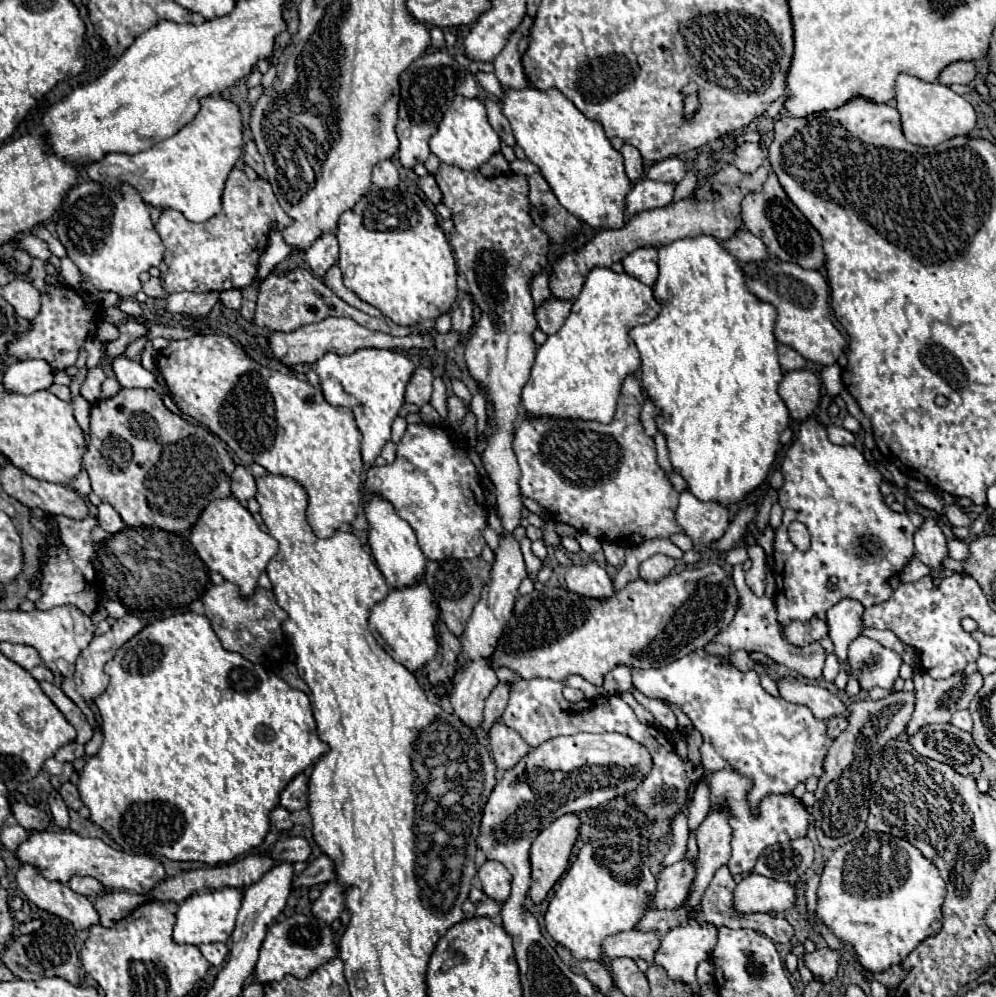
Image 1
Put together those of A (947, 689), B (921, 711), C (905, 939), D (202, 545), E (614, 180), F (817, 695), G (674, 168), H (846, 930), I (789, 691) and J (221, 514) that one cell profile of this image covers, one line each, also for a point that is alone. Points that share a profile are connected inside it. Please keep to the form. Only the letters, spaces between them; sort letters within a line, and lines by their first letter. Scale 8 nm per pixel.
A B
C H
D J
E
F I
G

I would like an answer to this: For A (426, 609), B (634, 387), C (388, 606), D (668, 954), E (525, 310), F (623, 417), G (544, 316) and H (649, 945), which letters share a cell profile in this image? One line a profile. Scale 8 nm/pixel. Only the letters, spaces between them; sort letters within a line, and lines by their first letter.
A C
B F
D
E
G
H

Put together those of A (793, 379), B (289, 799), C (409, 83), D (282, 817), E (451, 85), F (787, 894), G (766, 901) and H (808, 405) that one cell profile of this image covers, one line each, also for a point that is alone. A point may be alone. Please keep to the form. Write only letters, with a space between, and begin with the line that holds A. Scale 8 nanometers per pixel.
A H
B
C E
D
F G

